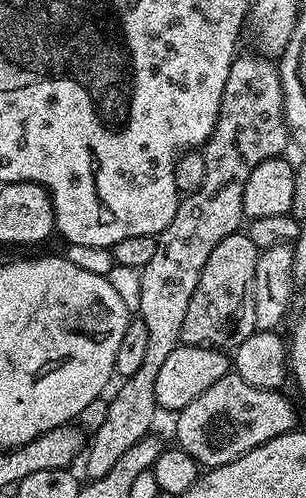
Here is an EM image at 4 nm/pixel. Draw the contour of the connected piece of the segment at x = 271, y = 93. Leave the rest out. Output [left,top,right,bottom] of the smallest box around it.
[85,52,289,480]

